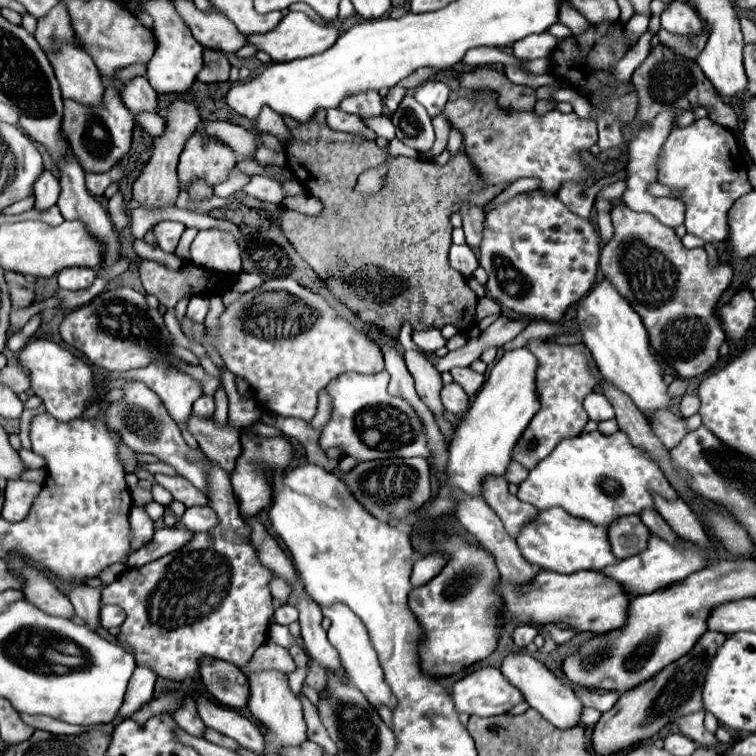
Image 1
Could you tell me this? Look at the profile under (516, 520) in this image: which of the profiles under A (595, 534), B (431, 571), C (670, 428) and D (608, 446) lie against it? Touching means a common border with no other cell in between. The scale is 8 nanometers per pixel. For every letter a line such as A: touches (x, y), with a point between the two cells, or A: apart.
A: touches (526, 523)
B: apart
C: apart
D: touches (527, 502)

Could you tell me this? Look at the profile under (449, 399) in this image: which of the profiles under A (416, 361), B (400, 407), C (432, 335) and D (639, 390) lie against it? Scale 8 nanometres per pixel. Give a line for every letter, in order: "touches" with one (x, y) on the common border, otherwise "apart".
A: touches (440, 397)
B: apart
C: apart
D: apart

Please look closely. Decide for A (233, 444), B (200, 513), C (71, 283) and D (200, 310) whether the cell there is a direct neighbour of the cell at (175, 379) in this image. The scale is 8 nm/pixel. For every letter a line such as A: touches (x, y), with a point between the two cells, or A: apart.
A: touches (191, 432)
B: apart
C: apart
D: apart

